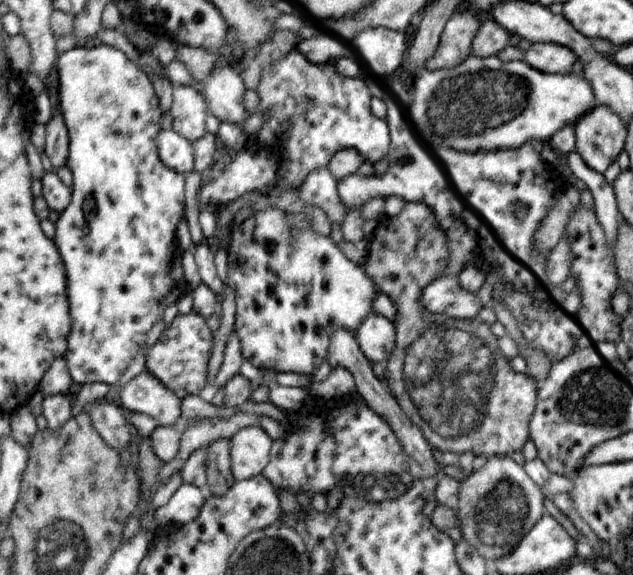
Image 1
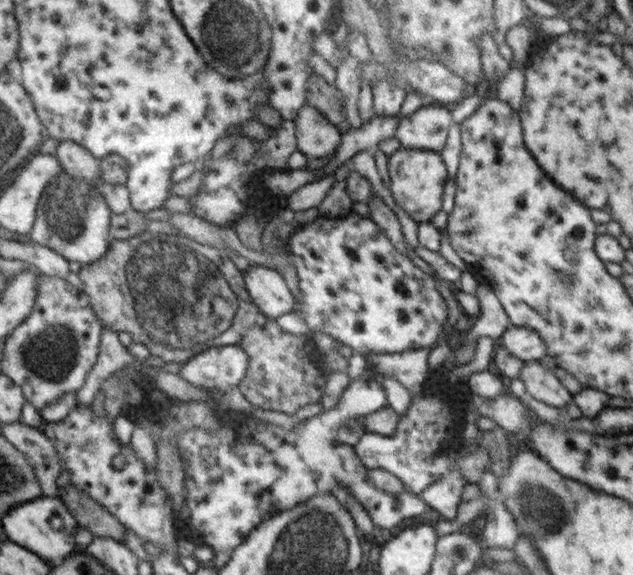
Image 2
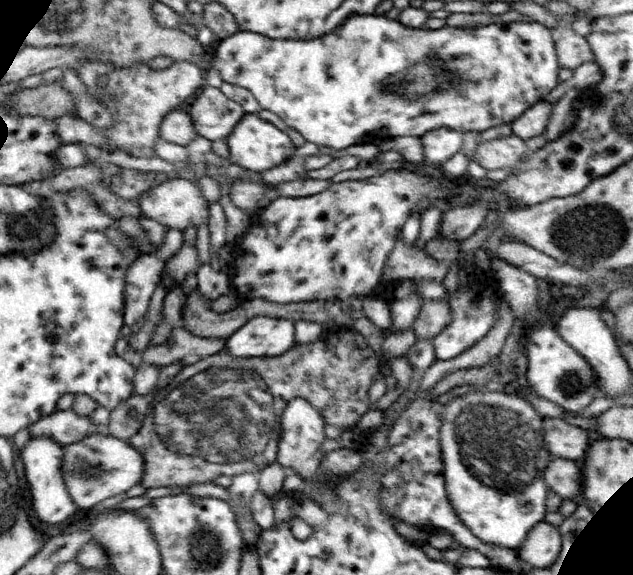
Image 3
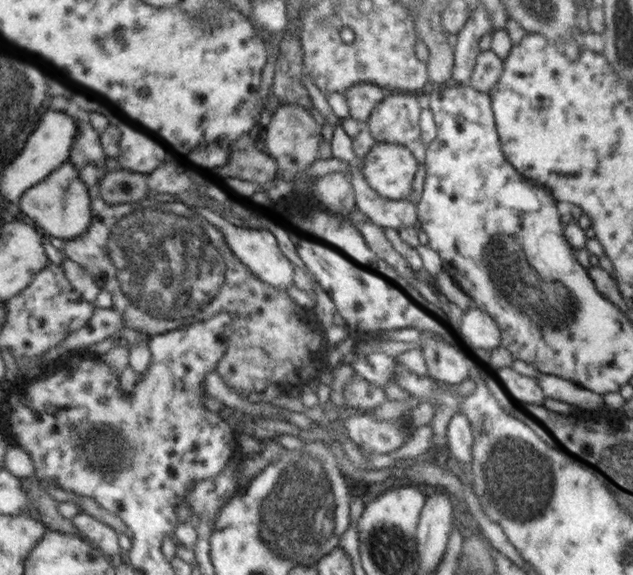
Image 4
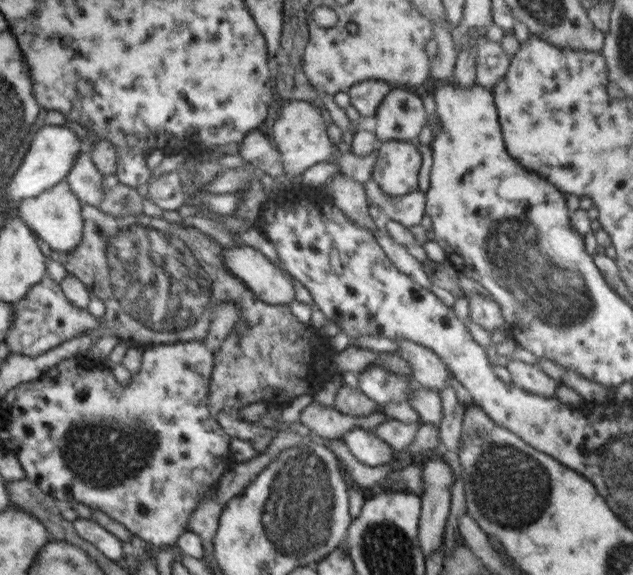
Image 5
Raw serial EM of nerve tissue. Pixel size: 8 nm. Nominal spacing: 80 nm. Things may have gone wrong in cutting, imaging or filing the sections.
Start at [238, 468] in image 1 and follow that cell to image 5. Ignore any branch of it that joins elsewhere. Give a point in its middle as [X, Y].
[300, 132]

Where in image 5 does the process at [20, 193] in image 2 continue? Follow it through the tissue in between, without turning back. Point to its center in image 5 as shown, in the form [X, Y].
[54, 150]

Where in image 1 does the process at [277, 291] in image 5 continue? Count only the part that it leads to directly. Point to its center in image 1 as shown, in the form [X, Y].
[375, 333]

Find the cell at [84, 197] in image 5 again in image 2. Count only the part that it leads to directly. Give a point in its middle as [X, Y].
[79, 163]

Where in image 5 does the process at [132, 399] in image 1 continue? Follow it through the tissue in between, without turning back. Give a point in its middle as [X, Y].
[402, 116]

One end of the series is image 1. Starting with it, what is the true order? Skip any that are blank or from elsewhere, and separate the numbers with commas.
1, 2, 3, 4, 5

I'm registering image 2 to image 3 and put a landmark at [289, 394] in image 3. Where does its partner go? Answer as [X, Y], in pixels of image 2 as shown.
[240, 345]

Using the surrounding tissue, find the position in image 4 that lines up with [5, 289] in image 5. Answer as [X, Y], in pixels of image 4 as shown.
[10, 283]

